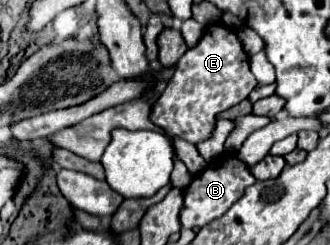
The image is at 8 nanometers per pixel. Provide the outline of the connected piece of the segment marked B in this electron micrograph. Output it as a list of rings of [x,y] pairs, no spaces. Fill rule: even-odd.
[[[223,154],[217,158],[215,168],[205,168],[203,172],[195,174],[193,182],[183,192],[183,210],[179,210],[179,224],[181,228],[203,228],[211,220],[225,214],[245,192],[247,186],[255,182],[249,166],[239,160],[237,154]]]

